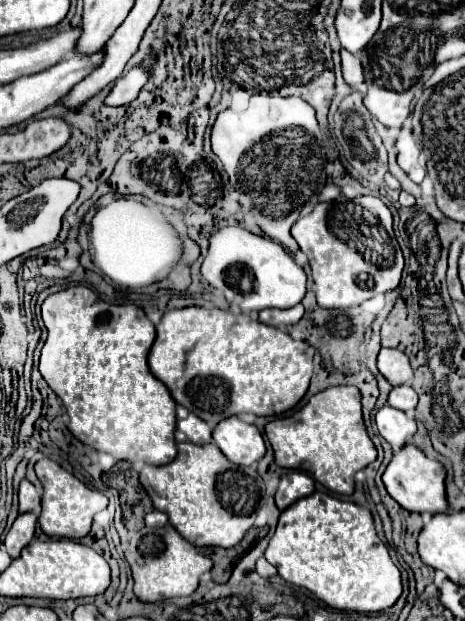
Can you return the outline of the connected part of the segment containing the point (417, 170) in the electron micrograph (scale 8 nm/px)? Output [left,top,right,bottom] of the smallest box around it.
[396,124,426,184]

